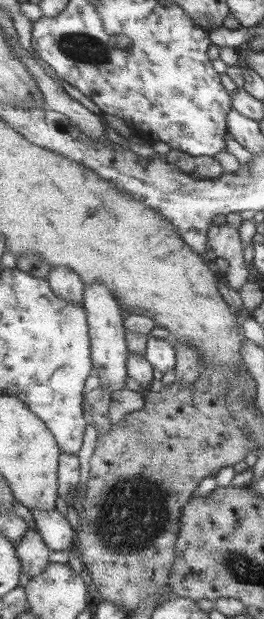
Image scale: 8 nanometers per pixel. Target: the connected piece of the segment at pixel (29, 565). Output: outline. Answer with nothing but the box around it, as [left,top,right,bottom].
[16,529,52,577]

